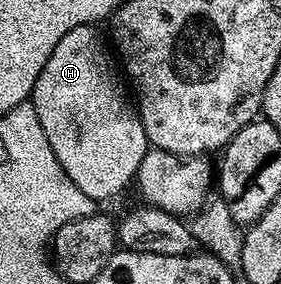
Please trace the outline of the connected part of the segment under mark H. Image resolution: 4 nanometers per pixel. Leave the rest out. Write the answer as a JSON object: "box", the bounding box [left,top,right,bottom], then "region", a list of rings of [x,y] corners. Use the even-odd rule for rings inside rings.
{"box":[29,25,149,201],"region":[[[91,25],[69,29],[69,33],[65,33],[65,37],[57,41],[57,49],[49,53],[49,61],[45,61],[45,69],[41,69],[41,77],[37,77],[37,85],[31,90],[29,101],[37,109],[41,129],[45,129],[49,146],[53,148],[69,181],[73,181],[73,185],[77,185],[77,189],[81,189],[85,197],[102,201],[121,194],[130,183],[132,186],[136,182],[139,166],[149,150],[149,144],[136,104],[127,100],[128,88],[117,66],[116,56],[109,50],[105,39],[103,44],[102,37],[95,31],[98,30]]]}

